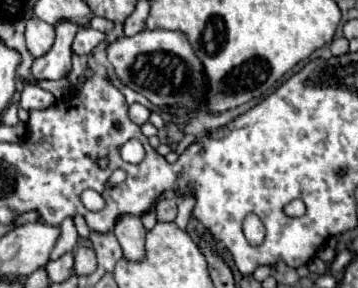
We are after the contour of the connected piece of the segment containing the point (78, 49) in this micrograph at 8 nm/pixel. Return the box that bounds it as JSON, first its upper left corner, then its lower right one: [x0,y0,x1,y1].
[73,30,105,54]

